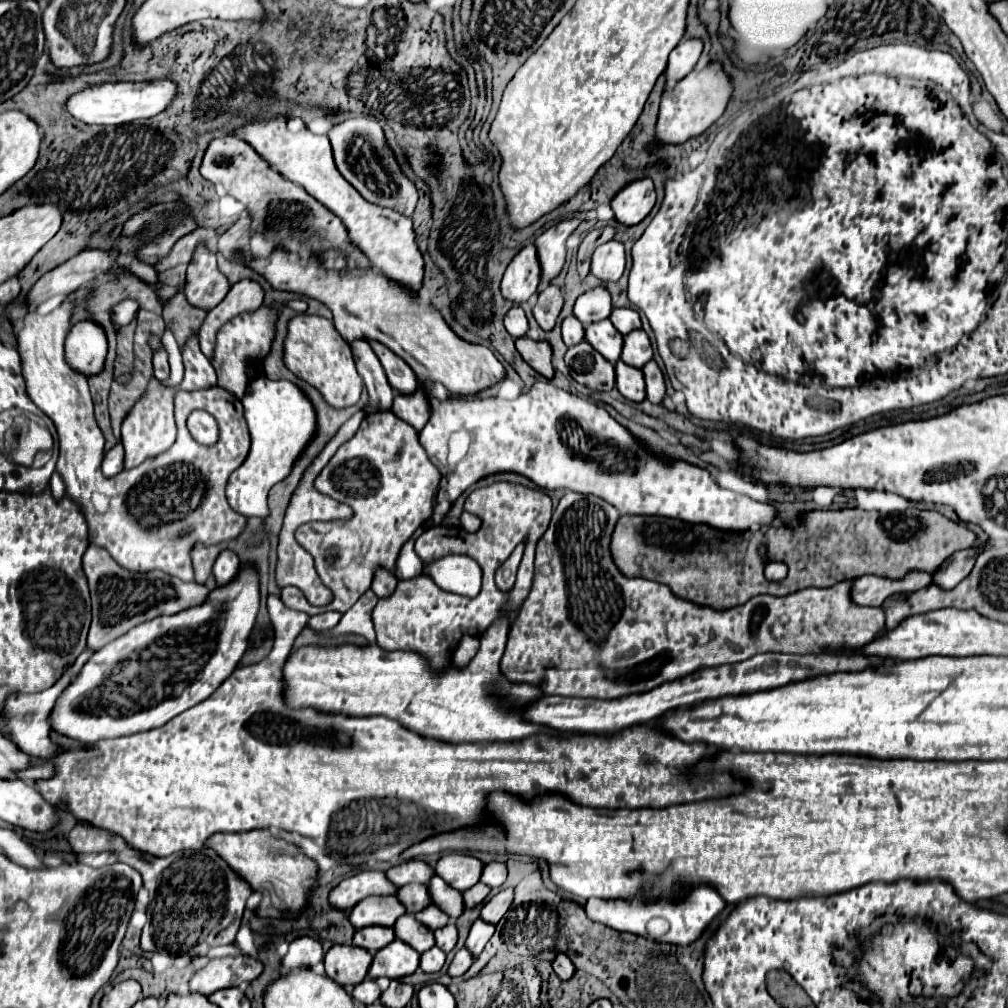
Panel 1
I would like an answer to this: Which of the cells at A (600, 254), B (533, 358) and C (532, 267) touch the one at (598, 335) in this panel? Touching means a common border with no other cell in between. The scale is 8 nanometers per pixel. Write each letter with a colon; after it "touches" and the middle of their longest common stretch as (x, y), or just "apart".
A: apart
B: apart
C: apart

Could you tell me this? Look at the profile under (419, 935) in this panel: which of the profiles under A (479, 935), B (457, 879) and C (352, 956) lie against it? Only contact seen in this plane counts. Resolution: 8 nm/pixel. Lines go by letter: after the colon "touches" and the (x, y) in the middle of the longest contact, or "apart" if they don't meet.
A: apart
B: apart
C: apart

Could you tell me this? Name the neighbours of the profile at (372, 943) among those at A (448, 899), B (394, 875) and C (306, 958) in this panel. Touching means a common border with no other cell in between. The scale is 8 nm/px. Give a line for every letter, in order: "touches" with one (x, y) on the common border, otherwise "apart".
A: apart
B: apart
C: apart

